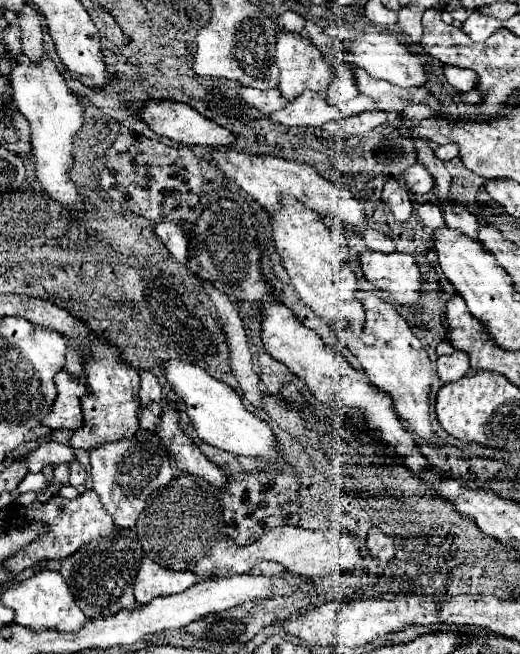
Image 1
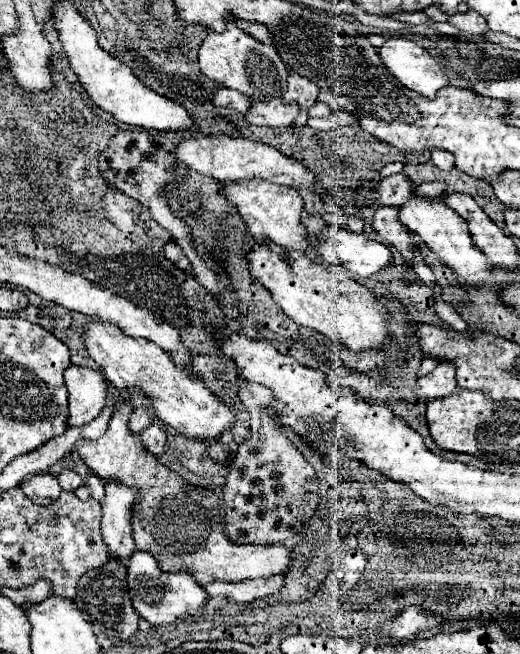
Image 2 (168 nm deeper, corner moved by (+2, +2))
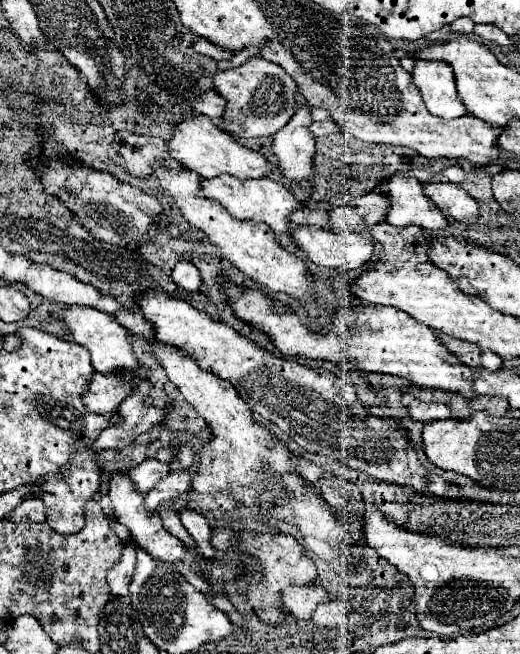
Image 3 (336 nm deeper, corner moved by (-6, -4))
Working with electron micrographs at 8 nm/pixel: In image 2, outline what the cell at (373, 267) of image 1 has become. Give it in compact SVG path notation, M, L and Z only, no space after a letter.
M328 226L322 232L318 252L326 262L344 266L360 278L394 268L392 252L386 244L338 226Z

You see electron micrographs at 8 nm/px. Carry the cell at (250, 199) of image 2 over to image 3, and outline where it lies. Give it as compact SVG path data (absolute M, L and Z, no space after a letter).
M222 174L222 176L216 176L212 180L202 180L196 196L220 202L238 220L266 222L274 232L288 230L288 214L292 214L292 210L300 208L300 204L296 202L294 194L288 188L284 188L282 184L274 182L272 178L236 180L236 178L228 176L228 174Z

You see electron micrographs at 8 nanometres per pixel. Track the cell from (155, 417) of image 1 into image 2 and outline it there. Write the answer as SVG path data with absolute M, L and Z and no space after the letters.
M152 422L148 428L144 428L144 430L142 430L140 438L142 438L144 448L148 448L154 456L158 456L158 454L164 450L166 432L164 432L164 428L162 428L162 426L158 426L158 424L154 424L154 422Z

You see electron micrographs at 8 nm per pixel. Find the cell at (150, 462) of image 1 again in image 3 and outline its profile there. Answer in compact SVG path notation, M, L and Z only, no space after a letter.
M124 546L120 560L116 562L116 566L106 576L112 598L128 596L128 584L130 584L130 578L134 574L134 562L136 562L134 546Z

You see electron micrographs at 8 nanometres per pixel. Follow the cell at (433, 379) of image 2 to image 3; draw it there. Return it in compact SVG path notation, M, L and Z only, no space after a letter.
M412 400L412 404L408 406L408 418L414 422L434 422L434 420L450 420L452 412L448 410L448 406L436 406L436 402L420 402L420 400Z

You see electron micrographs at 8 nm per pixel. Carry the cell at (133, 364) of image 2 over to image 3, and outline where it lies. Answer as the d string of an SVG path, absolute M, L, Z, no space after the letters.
M74 304L74 306L64 308L62 320L64 320L66 328L70 330L74 342L80 344L80 346L86 346L90 350L92 366L94 366L96 372L108 374L108 372L114 372L114 370L128 370L136 376L136 380L146 380L146 368L142 368L136 362L126 328L120 326L112 314L106 314L106 312L90 308L90 306L76 306Z

